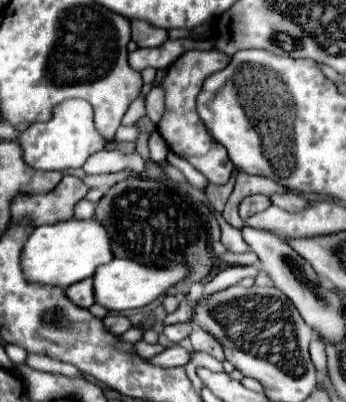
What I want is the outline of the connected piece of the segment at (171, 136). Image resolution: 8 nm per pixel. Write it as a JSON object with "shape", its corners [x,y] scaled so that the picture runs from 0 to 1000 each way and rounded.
{"shape":[[[543,124],[532,129],[532,139],[520,139],[514,149],[503,149],[468,199],[457,204],[457,214],[474,219],[474,234],[480,234],[480,269],[474,269],[474,289],[457,308],[457,333],[474,343],[480,363],[538,393],[566,423],[578,423],[601,453],[613,458],[653,458],[671,438],[671,423],[676,423],[676,408],[665,403],[659,393],[659,378],[642,358],[630,358],[595,323],[595,313],[584,308],[572,279],[566,279],[566,239],[590,209],[590,199],[642,174],[653,159],[665,154],[665,144],[630,124]]]}

